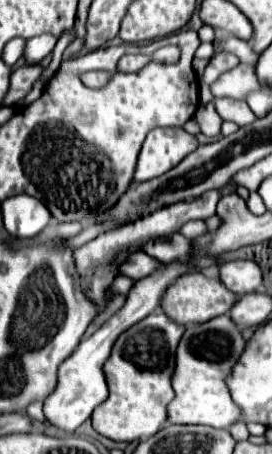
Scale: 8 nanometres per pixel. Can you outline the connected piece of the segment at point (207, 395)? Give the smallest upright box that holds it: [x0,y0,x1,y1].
[167,315,245,429]

